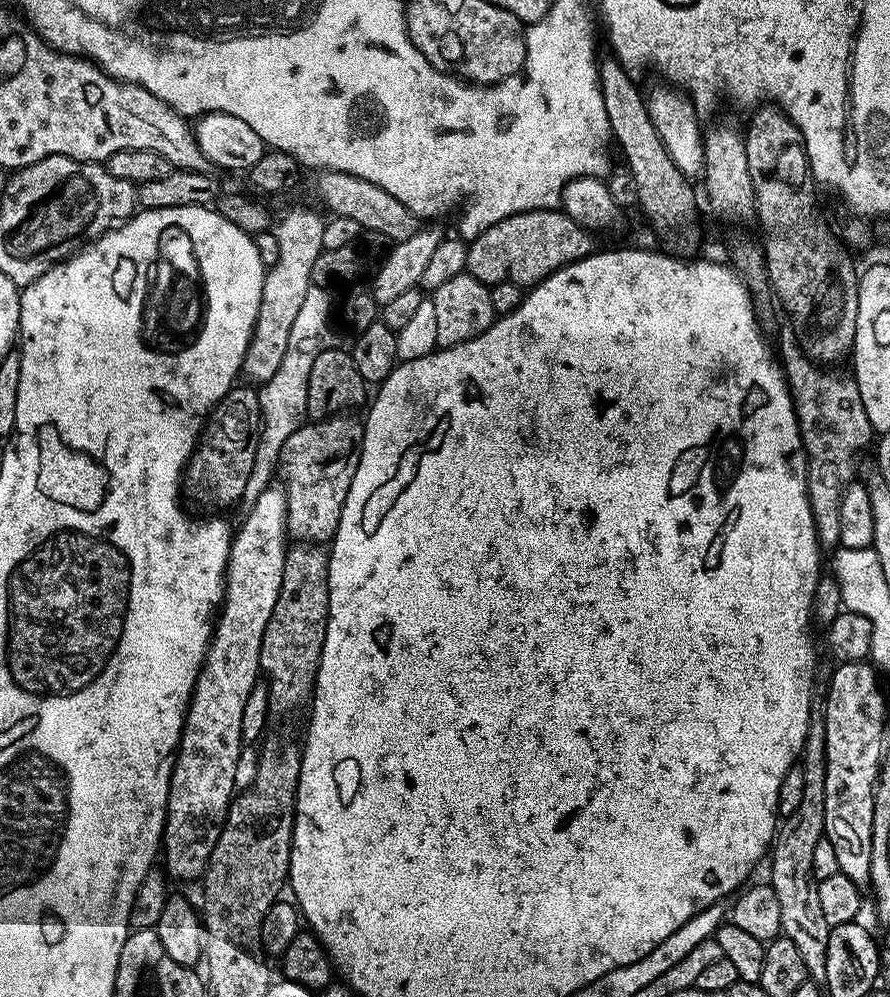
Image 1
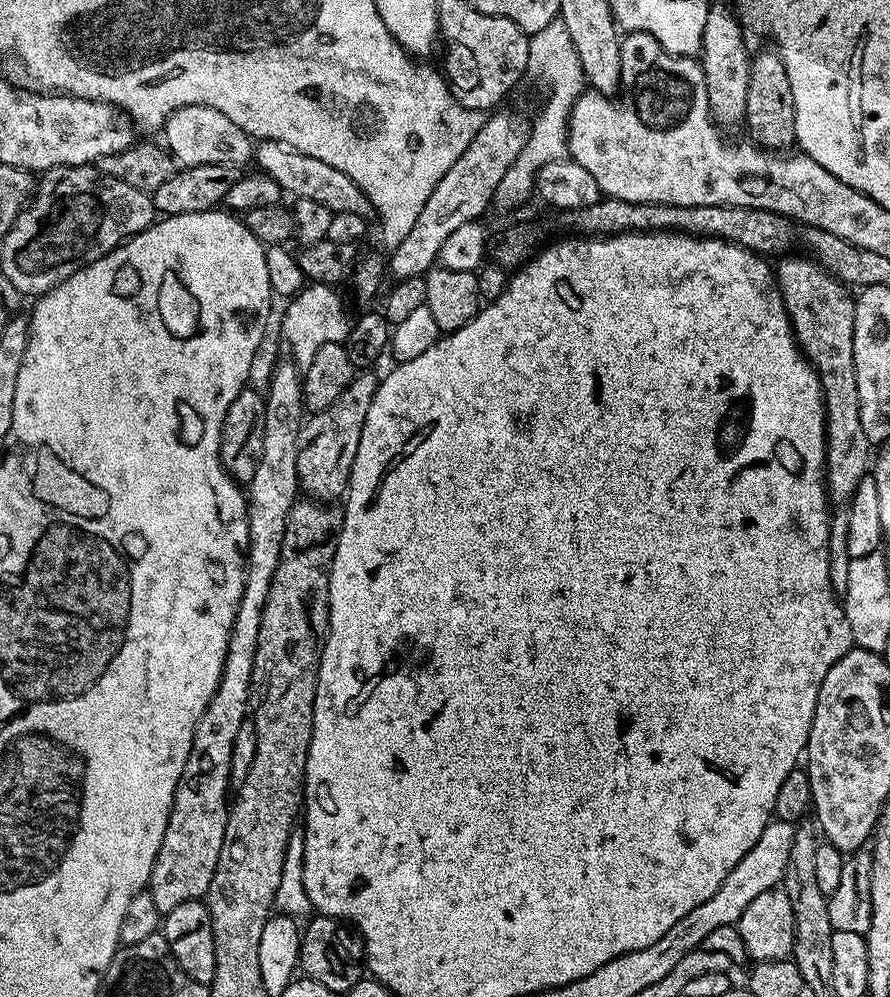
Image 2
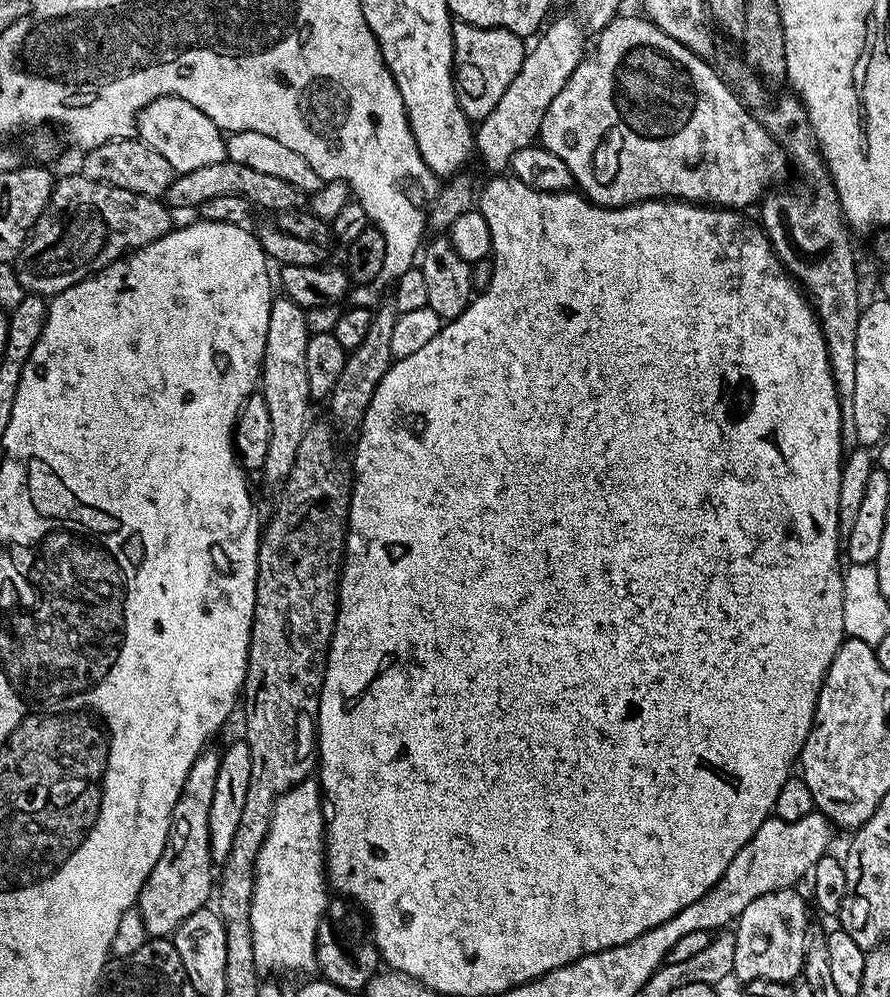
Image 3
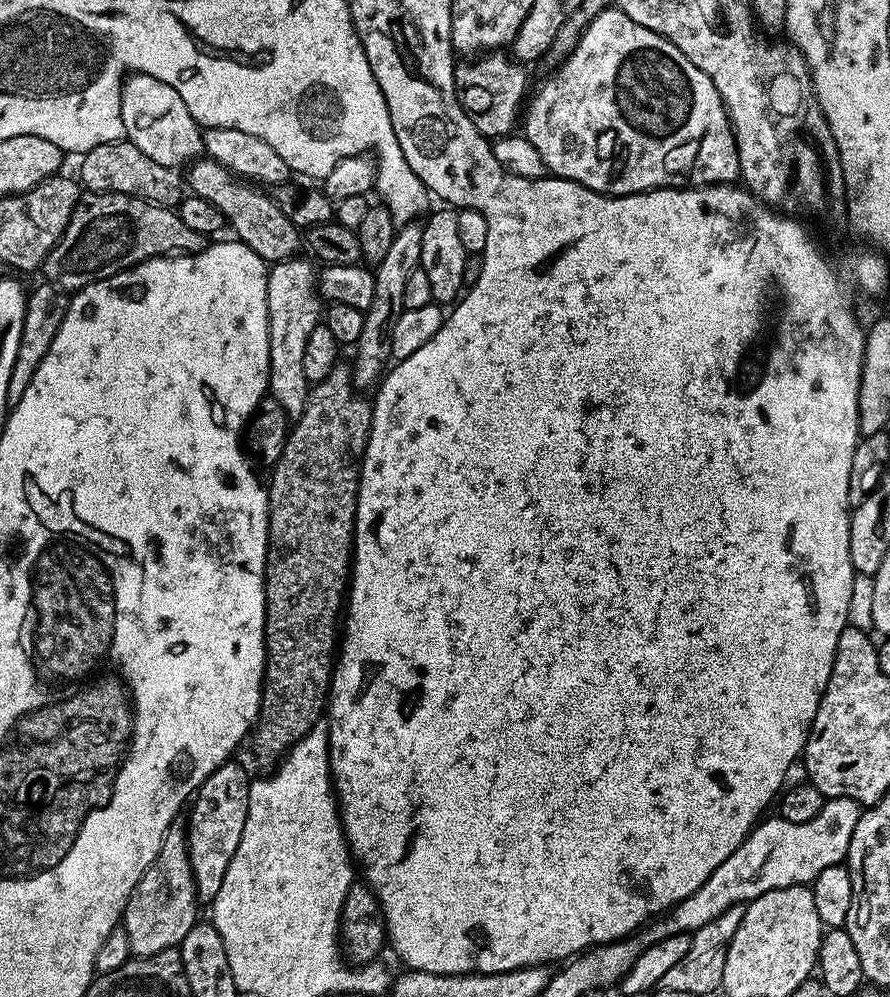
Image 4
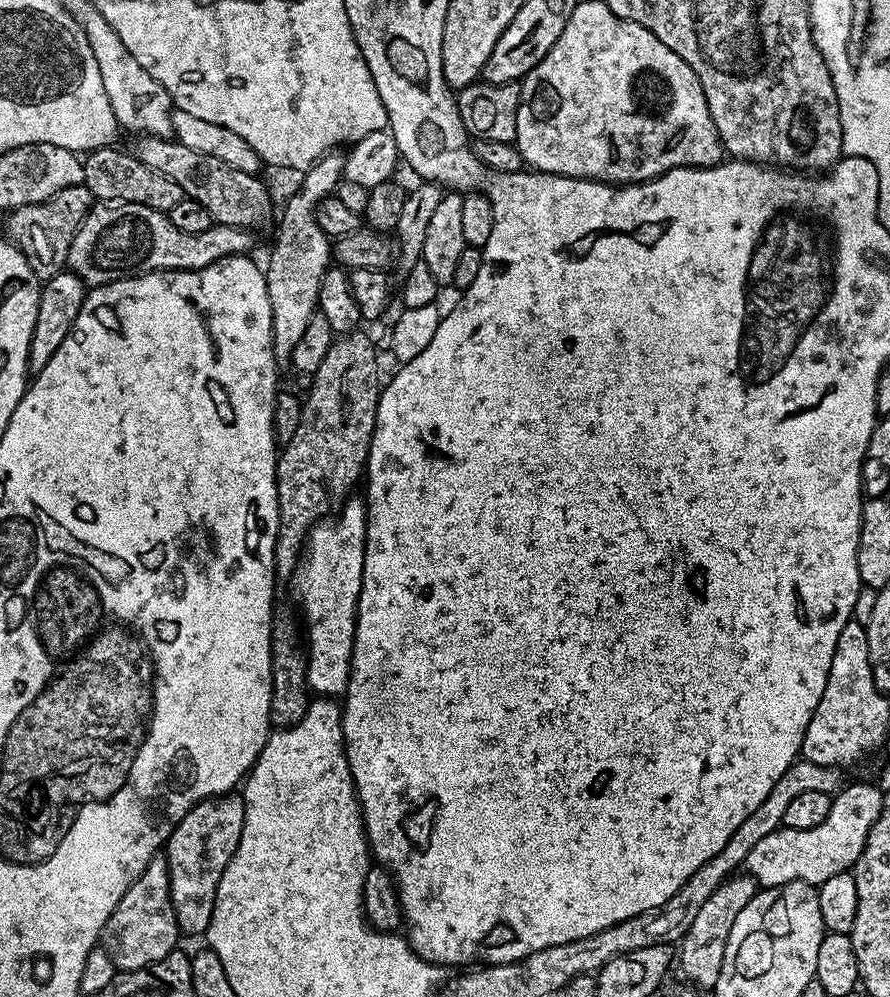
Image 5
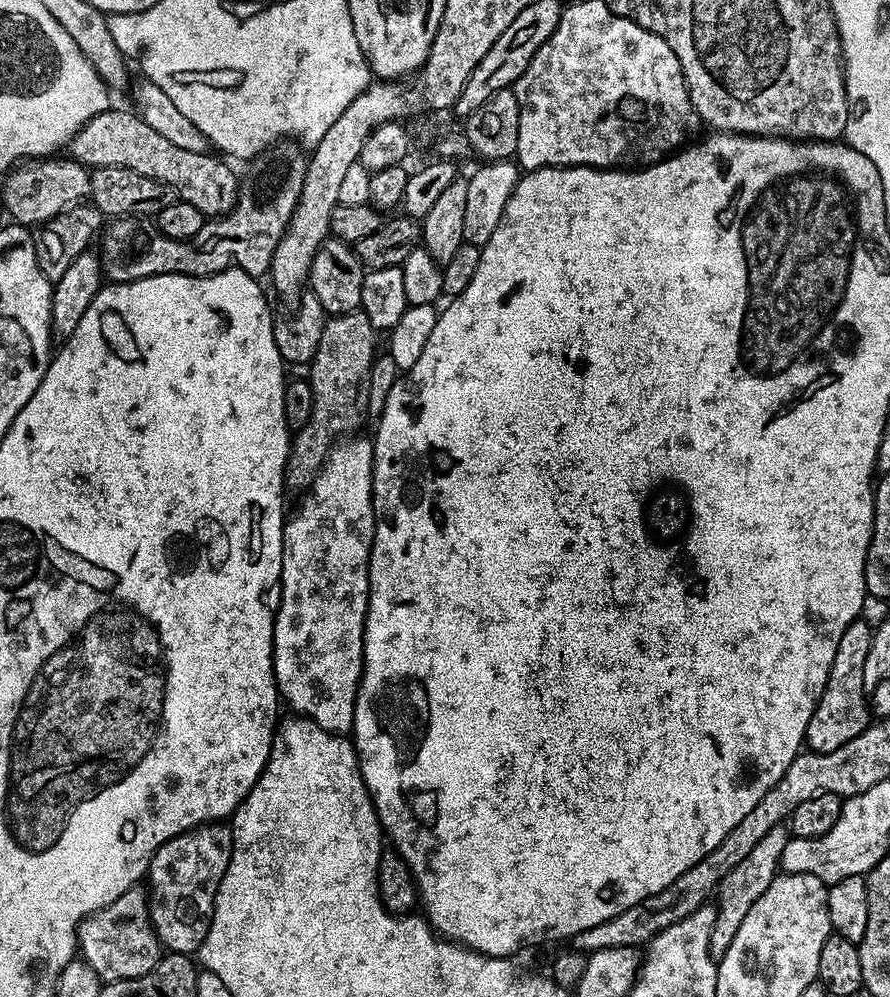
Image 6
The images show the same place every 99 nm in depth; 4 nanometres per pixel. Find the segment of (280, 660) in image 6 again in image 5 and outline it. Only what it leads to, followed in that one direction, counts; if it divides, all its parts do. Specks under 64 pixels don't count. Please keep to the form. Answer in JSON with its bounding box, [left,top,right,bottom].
[292,498,368,698]

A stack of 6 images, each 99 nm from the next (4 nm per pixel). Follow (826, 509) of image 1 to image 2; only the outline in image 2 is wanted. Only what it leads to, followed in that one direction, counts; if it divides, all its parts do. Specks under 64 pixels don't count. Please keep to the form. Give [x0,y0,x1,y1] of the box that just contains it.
[774,255,874,506]

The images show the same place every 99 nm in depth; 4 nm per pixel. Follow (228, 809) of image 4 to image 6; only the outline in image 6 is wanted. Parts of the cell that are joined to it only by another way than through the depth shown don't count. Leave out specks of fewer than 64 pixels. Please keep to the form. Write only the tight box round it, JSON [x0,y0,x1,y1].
[146,822,231,953]

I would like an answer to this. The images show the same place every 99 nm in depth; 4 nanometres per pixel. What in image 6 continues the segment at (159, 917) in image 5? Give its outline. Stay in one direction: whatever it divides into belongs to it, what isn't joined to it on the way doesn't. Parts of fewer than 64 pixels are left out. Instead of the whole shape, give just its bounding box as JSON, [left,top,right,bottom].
[76,886,162,981]

